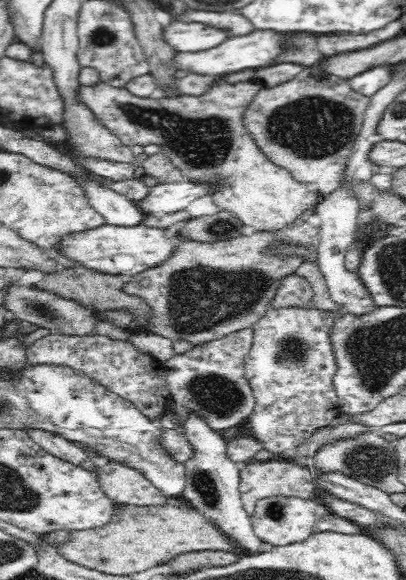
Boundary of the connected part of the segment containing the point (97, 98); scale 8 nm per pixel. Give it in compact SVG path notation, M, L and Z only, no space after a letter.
M257 79L250 81L239 81L239 83L235 83L231 85L226 81L217 81L217 83L207 89L203 95L185 95L179 96L175 95L174 97L162 97L158 94L149 98L137 97L133 95L127 88L116 88L113 86L109 86L107 83L99 83L99 85L95 86L81 86L76 91L76 98L82 104L87 106L88 110L96 117L97 123L101 123L105 128L110 129L115 136L118 137L125 145L131 147L132 145L159 145L160 151L165 154L173 163L174 166L177 167L183 176L187 178L189 182L201 182L202 185L218 187L214 189L213 194L209 194L213 197L214 203L221 207L223 211L233 212L235 216L241 220L242 224L251 225L258 232L271 232L276 230L285 229L286 225L289 223L293 223L295 219L301 217L303 215L303 211L307 211L307 209L311 209L312 207L316 207L316 205L320 202L321 195L319 195L318 191L315 190L309 184L303 184L295 181L291 173L289 173L285 168L280 168L278 165L272 163L271 160L268 159L267 156L264 155L263 151L259 149L259 146L256 144L256 141L252 139L247 131L245 131L244 127L244 111L247 109L249 103L253 101L253 98L258 94L263 88L265 88L265 84L258 81Z

